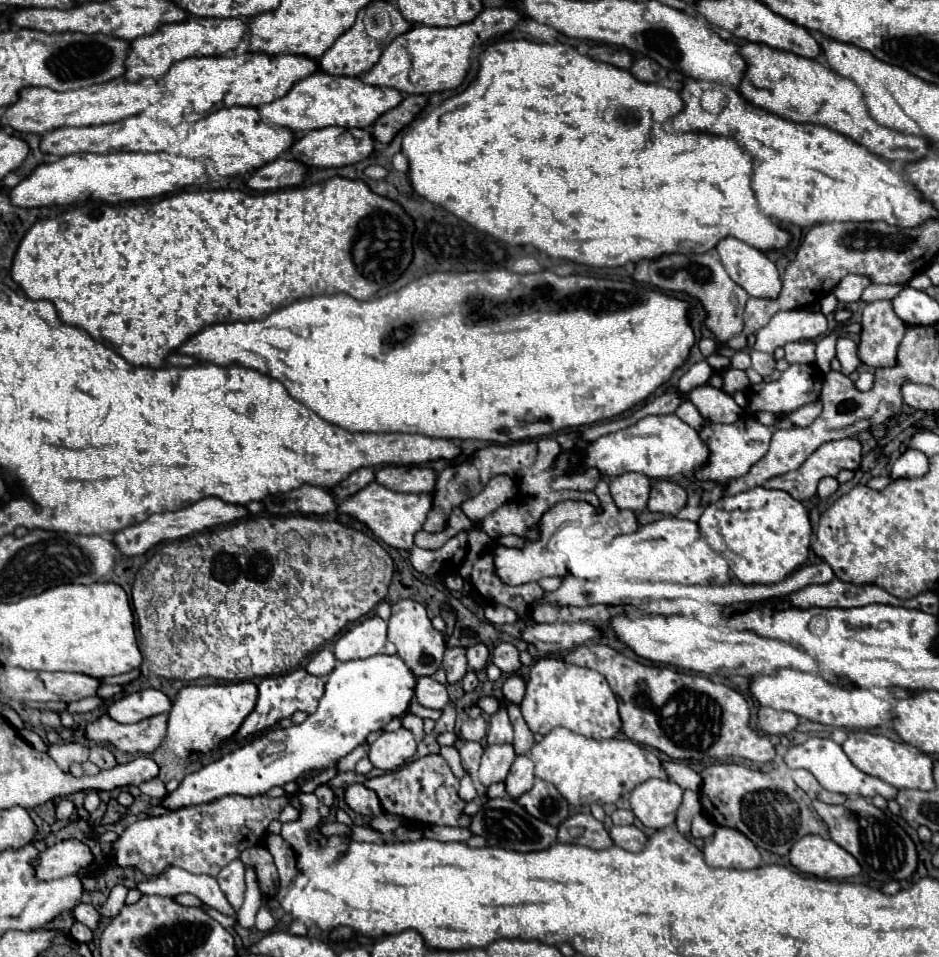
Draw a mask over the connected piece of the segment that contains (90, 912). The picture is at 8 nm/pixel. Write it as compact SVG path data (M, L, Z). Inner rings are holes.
M78 903L74 909L72 909L72 917L80 923L84 923L86 927L90 929L96 929L98 927L98 921L100 921L100 913L88 905L88 903Z

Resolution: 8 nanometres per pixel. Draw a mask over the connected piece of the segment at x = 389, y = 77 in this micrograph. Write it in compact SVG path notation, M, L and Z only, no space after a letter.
M510 7L484 9L474 21L458 25L458 27L426 27L416 25L408 33L396 37L382 53L380 61L360 79L368 85L376 87L394 87L406 95L432 95L438 91L458 89L464 81L464 75L470 69L470 55L476 45L486 43L498 33L504 35L514 29L514 25L522 23L524 15Z

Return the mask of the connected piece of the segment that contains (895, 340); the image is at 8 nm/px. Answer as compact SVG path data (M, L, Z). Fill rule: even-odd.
M878 300L866 304L862 312L862 333L858 341L858 357L868 367L890 367L896 363L896 349L904 337L906 323L892 311L892 303Z

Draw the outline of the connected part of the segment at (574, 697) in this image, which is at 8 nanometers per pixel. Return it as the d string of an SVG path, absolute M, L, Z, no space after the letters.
M546 657L532 665L526 695L520 703L522 717L532 733L546 735L554 727L566 727L592 739L612 739L620 733L618 701L606 679L588 667L578 667L562 659Z

